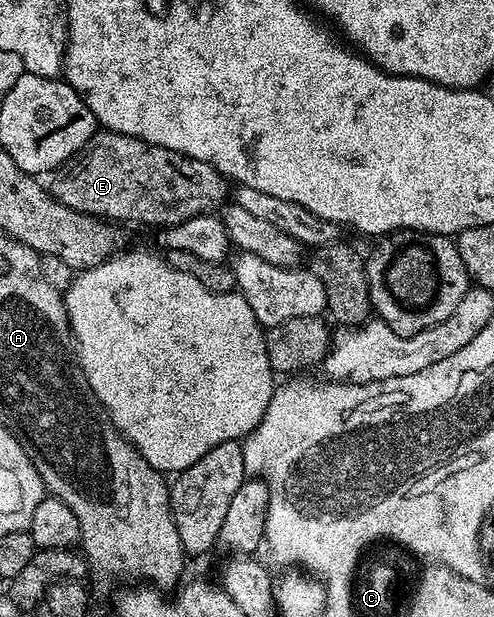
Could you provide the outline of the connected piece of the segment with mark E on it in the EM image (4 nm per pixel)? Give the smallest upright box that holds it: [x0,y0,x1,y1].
[49,130,229,228]

